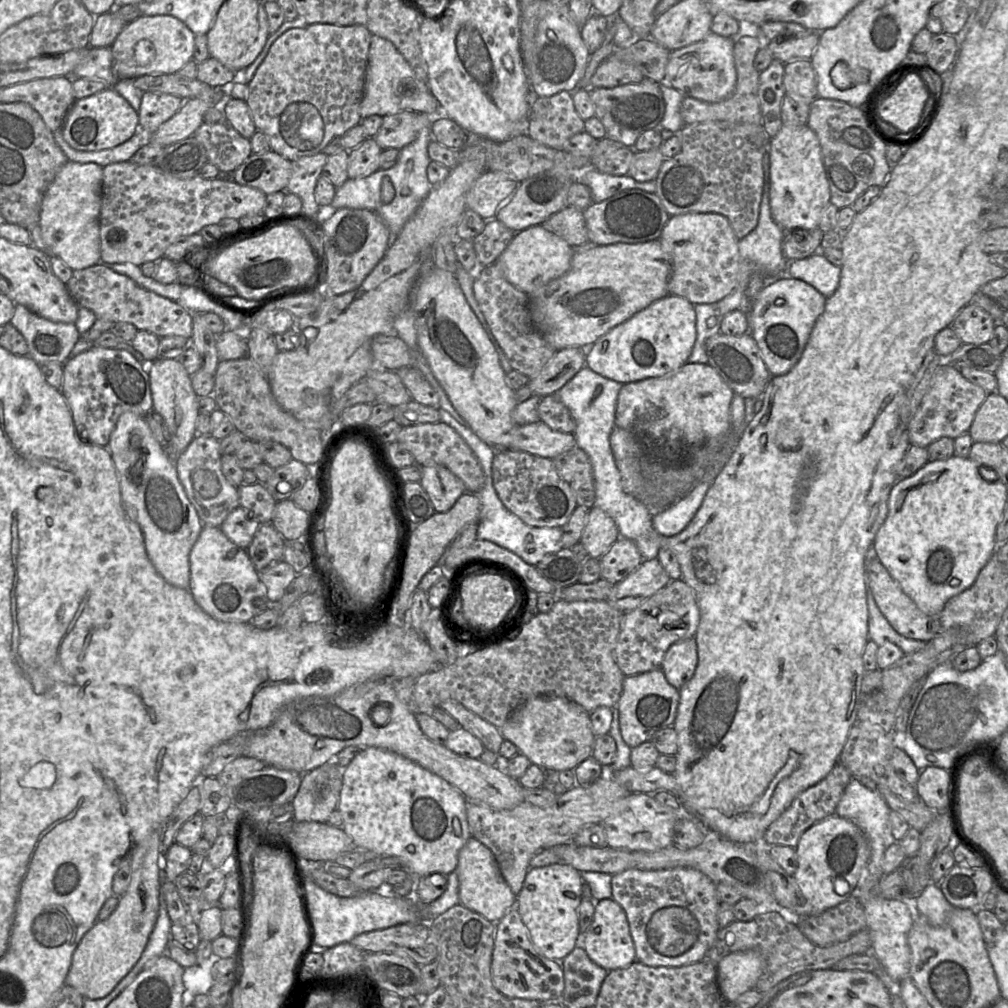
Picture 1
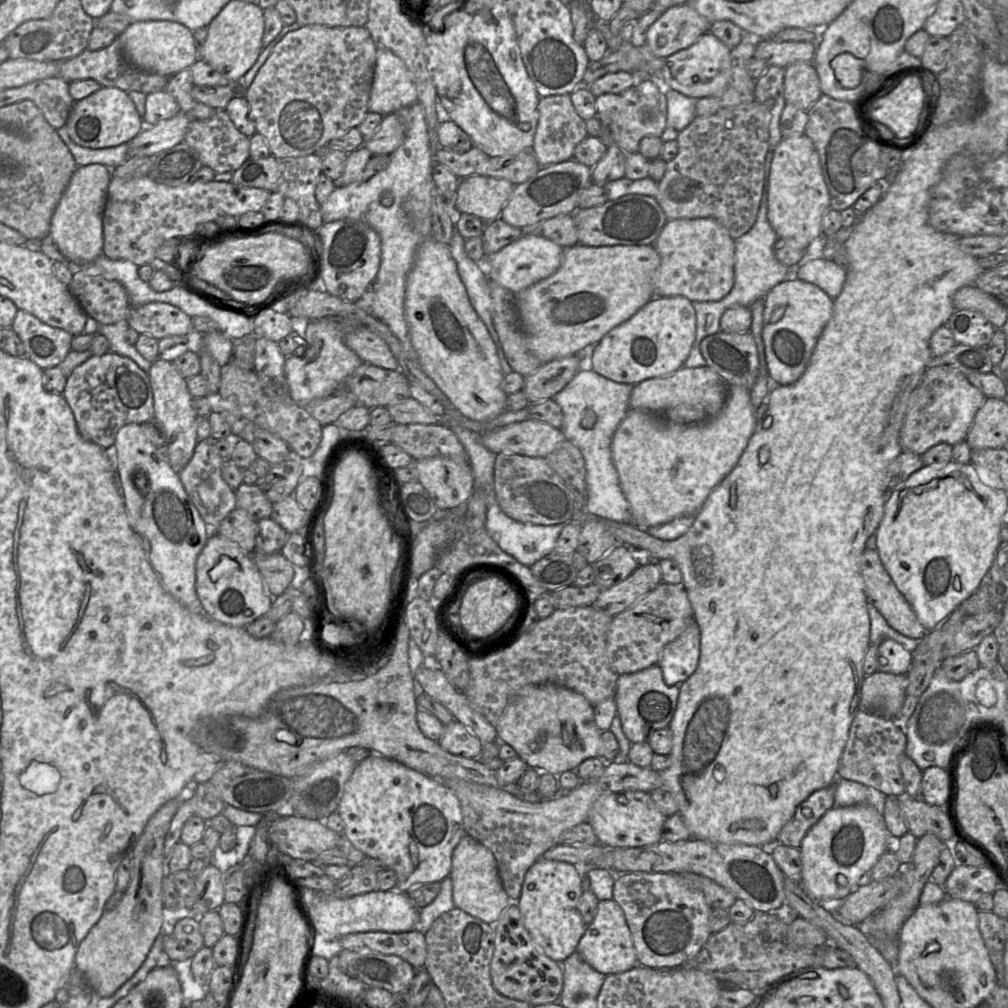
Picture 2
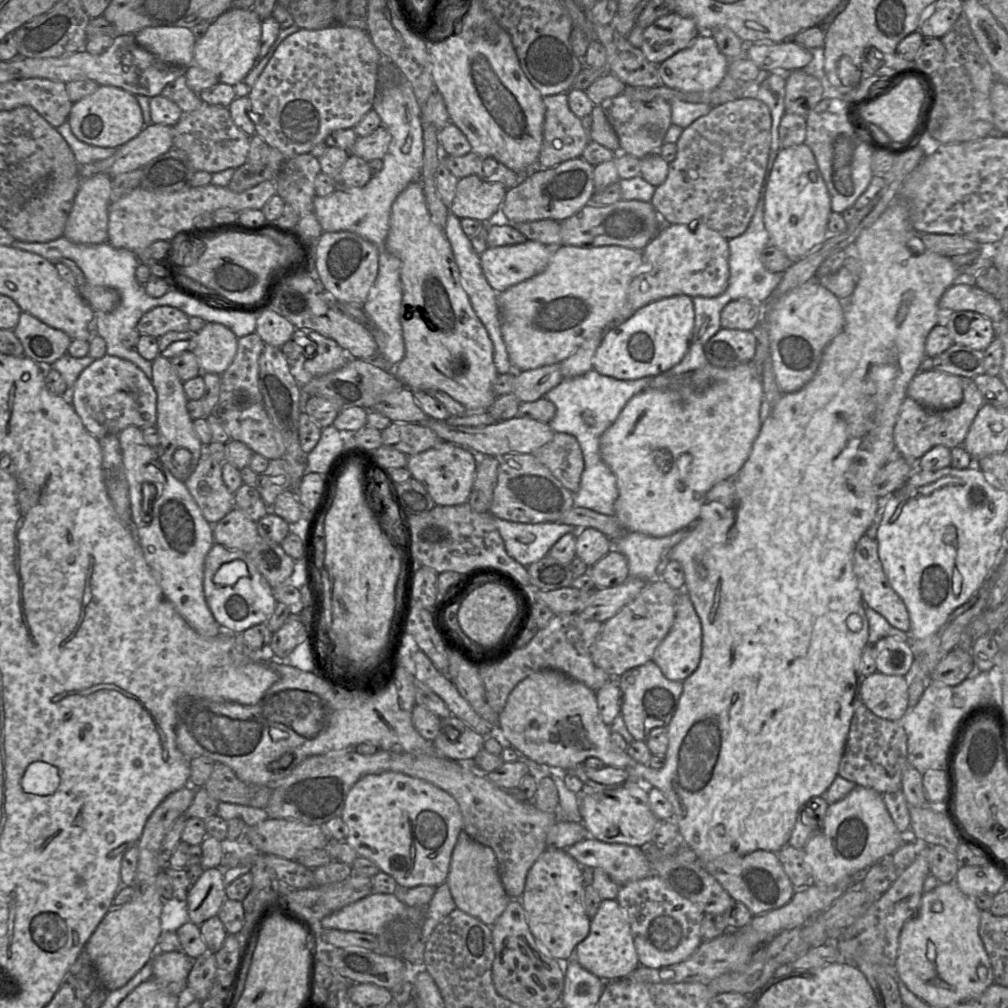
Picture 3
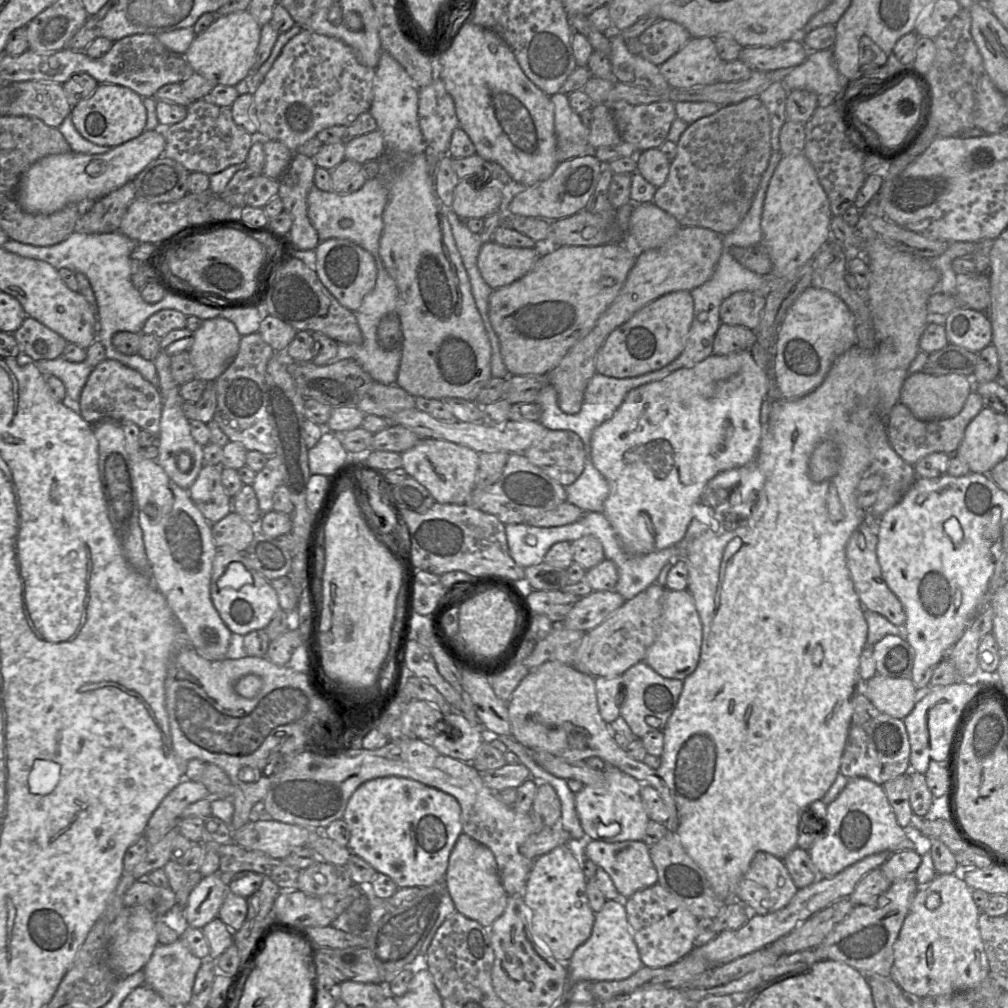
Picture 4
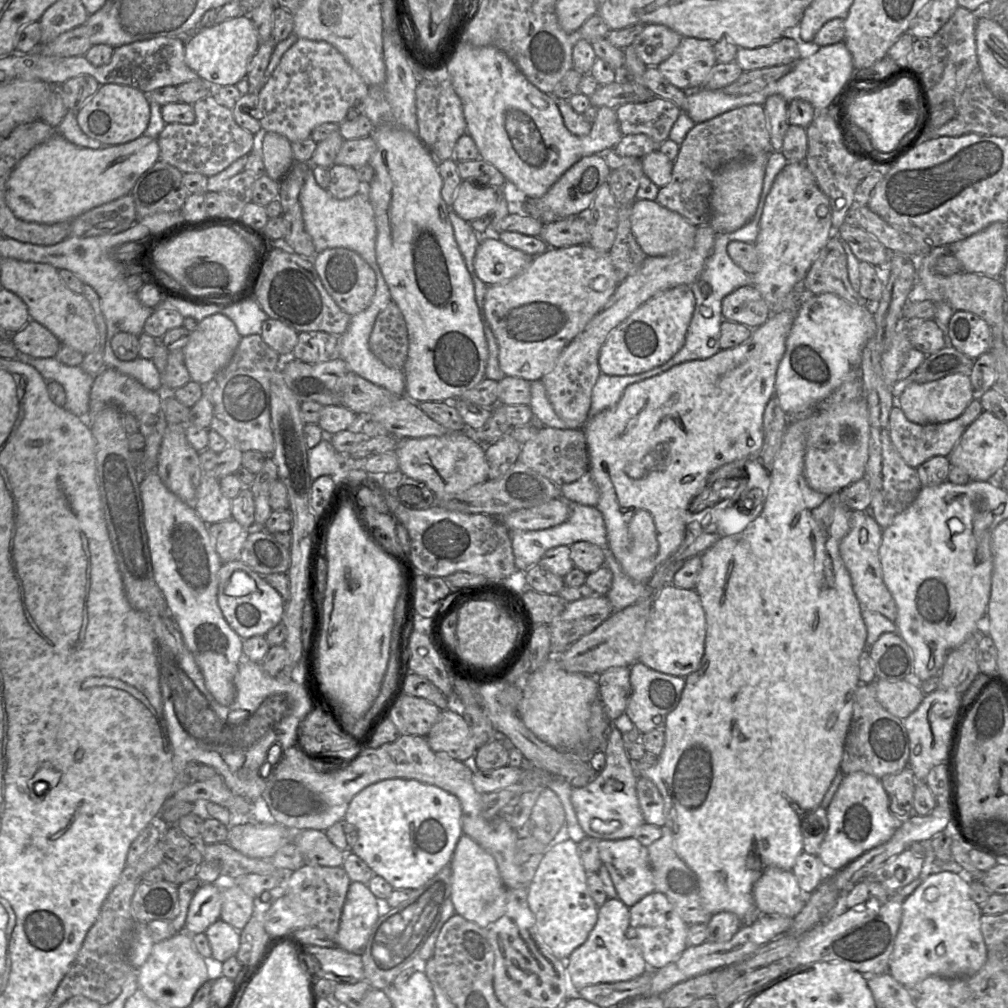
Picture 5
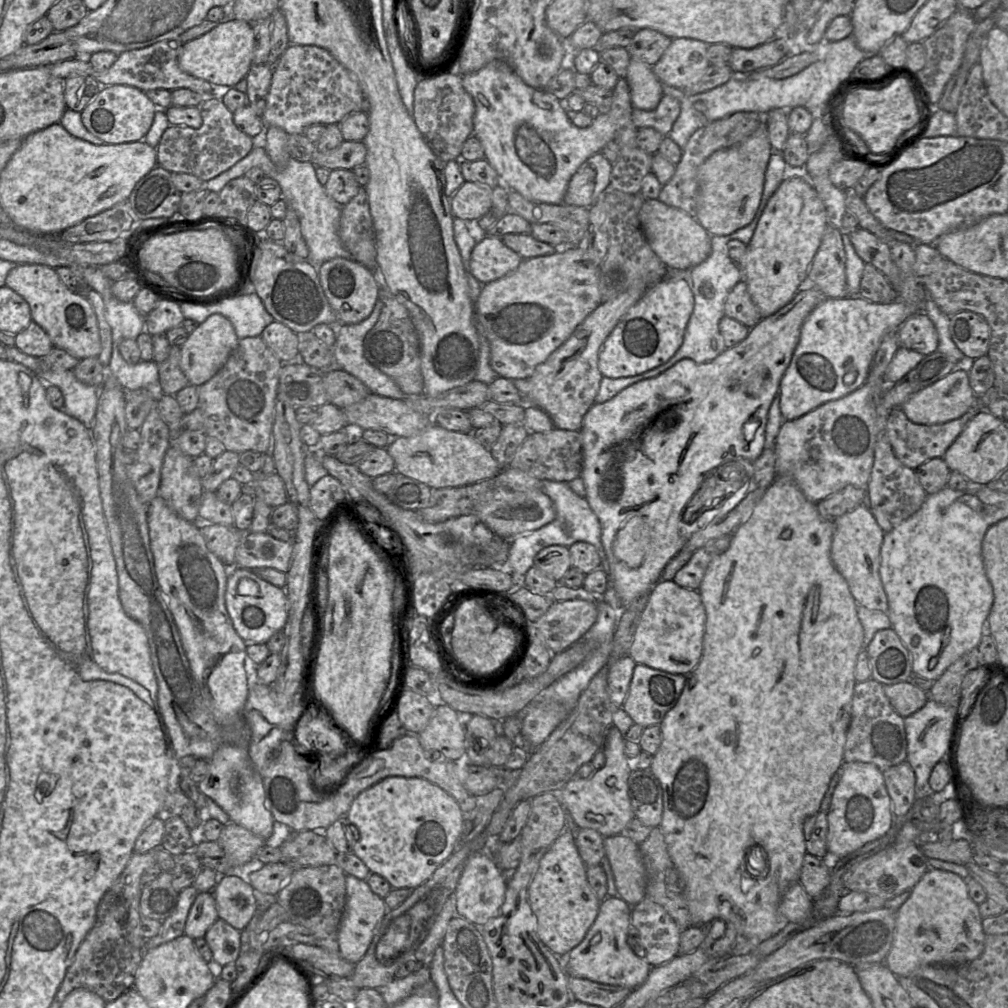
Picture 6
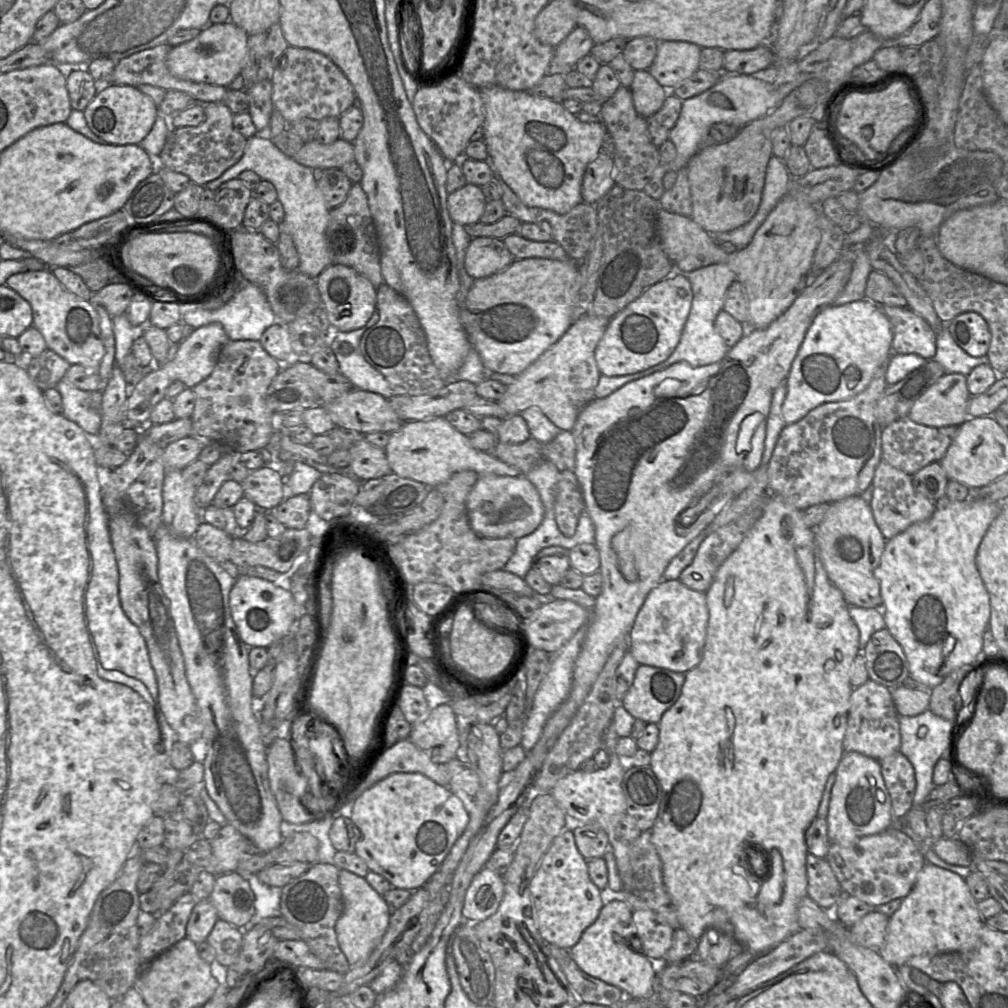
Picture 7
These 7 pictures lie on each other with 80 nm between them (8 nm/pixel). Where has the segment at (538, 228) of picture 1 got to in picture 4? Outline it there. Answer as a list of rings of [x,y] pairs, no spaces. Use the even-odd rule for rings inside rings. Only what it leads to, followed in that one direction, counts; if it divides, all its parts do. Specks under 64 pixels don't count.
[[[491,239],[482,244],[477,262],[482,278],[494,290],[523,277],[533,268],[538,258],[536,246],[509,247]]]

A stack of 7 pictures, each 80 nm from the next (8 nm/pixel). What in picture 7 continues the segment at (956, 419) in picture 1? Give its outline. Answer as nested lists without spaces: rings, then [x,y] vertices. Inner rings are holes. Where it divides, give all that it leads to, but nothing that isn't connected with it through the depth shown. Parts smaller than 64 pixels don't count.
[[[908,416],[899,418],[886,427],[883,427],[882,459],[891,466],[912,476],[928,464],[940,462],[956,436],[958,427],[956,425],[931,427],[915,423]]]

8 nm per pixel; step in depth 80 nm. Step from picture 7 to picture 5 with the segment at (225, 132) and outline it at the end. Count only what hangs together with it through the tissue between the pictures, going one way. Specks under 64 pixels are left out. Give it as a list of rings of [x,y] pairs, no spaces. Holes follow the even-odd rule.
[[[212,95],[193,104],[195,121],[186,125],[166,124],[158,137],[160,160],[183,173],[199,173],[206,177],[216,175],[255,148],[255,137],[234,120],[232,109],[216,102]]]

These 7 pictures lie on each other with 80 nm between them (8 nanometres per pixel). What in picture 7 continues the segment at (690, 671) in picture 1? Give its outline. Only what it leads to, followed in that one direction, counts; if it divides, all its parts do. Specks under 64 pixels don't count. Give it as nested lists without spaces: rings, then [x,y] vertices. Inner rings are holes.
[[[661,580],[647,595],[630,630],[630,653],[640,665],[685,674],[702,659],[708,624],[705,593],[676,580]]]

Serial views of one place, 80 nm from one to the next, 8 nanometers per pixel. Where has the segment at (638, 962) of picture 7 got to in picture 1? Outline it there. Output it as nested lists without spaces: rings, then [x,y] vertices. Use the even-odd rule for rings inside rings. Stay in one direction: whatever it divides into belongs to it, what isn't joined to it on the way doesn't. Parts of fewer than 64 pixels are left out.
[[[612,898],[595,901],[593,921],[582,934],[580,945],[594,963],[607,971],[628,967],[636,961],[635,946],[626,913]]]

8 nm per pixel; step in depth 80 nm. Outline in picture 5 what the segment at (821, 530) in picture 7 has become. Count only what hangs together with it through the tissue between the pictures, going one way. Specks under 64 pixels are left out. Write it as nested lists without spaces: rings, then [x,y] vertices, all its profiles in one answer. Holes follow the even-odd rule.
[[[852,511],[850,529],[839,544],[841,558],[848,570],[854,593],[861,607],[879,612],[891,621],[897,618],[897,606],[883,581],[883,573],[879,558],[879,548],[883,529],[876,522],[870,511]]]

